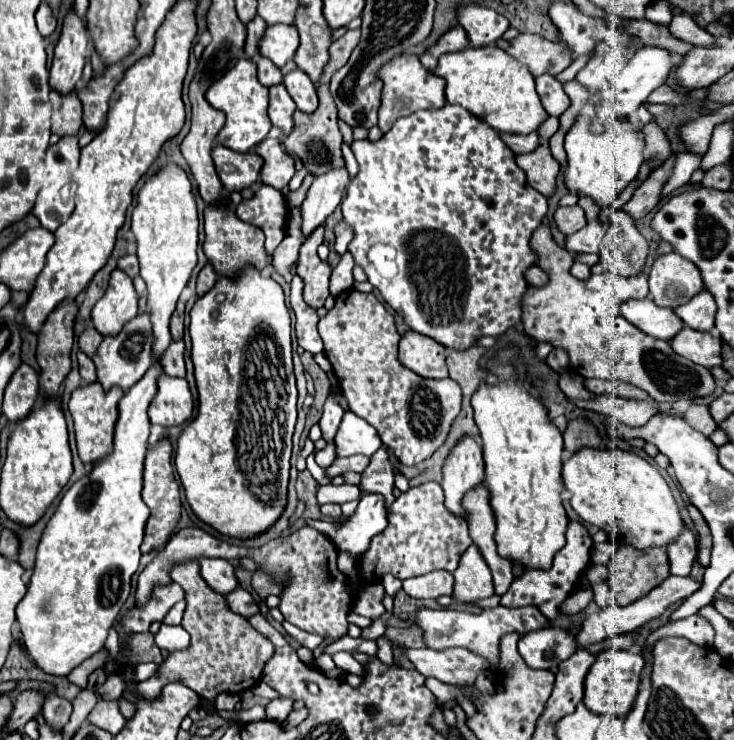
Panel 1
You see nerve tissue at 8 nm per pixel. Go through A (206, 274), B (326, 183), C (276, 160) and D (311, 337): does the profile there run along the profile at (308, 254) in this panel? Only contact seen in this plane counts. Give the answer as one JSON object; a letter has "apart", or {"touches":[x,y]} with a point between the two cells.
{"A":"apart","B":{"touches":[314,229]},"C":"apart","D":{"touches":[303,290]}}

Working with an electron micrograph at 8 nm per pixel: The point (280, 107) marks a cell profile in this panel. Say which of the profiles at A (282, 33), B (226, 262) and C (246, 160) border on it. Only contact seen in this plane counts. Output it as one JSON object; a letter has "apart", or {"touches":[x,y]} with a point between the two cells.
{"A":"apart","B":"apart","C":"apart"}

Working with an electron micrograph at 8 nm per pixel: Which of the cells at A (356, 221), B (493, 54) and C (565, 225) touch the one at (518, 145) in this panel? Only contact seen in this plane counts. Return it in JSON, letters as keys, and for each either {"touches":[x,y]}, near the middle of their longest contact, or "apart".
{"A":{"touches":[507,145]},"B":{"touches":[518,133]},"C":"apart"}

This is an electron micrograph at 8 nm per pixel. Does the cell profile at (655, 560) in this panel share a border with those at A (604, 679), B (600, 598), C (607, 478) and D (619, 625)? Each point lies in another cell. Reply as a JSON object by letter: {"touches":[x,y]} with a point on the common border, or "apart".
{"A":"apart","B":{"touches":[611,592]},"C":{"touches":[641,549]},"D":{"touches":[645,594]}}

